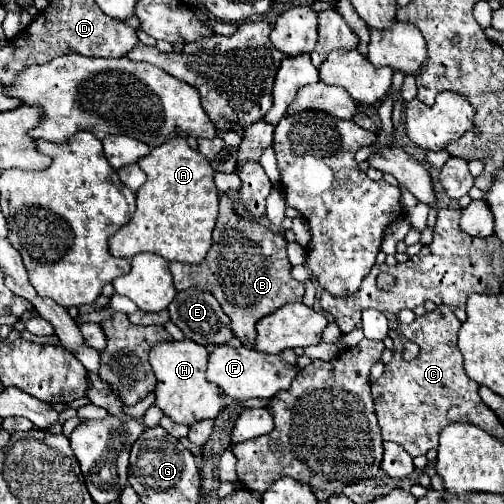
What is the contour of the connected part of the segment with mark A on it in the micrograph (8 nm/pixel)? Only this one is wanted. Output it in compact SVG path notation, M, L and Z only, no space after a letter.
M171 138L153 148L137 164L147 174L147 182L135 194L137 210L133 218L109 238L111 256L133 258L139 252L151 252L169 262L203 262L211 246L219 204L219 192L213 182L215 172L209 162L199 152L191 150L185 138Z

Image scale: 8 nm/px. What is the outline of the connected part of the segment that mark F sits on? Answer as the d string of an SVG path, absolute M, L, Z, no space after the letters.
M217 346L209 354L207 366L207 382L217 384L225 390L227 396L237 400L249 398L273 398L279 390L287 390L293 378L299 374L297 356L291 350L283 350L281 354L265 354L257 350L249 350L245 346Z

